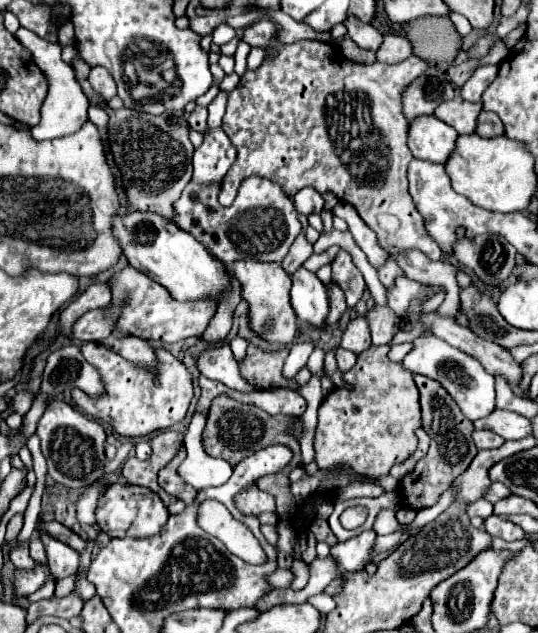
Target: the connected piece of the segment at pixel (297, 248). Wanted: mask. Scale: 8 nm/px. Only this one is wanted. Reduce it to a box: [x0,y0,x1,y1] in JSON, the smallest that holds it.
[282,215,312,275]

